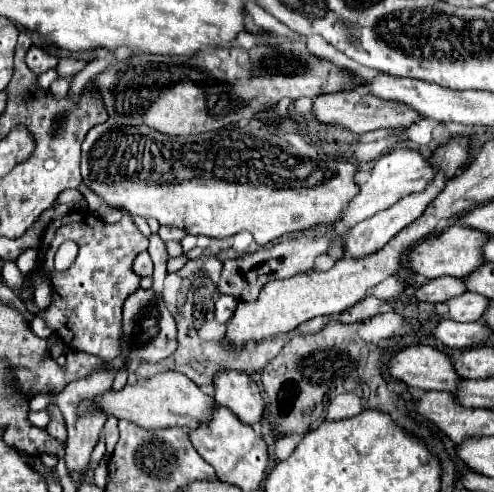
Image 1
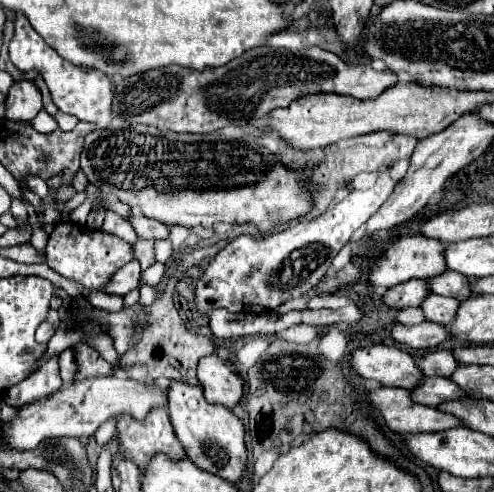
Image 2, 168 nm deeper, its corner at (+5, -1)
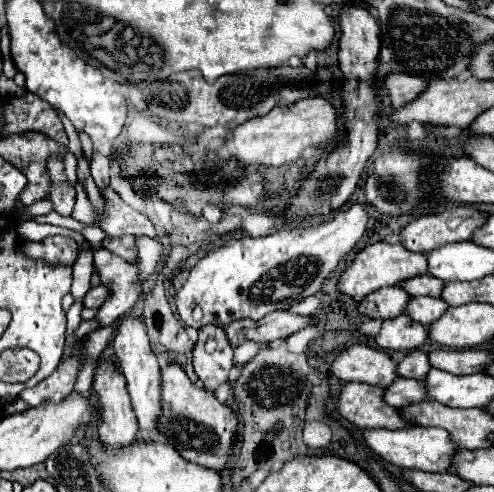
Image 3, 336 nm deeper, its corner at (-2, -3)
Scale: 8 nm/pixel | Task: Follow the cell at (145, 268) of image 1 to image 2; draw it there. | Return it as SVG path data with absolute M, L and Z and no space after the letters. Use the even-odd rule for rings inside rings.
M133 259L131 263L127 263L125 267L121 267L103 287L103 293L109 295L127 295L131 289L135 289L139 285L139 275L141 275L141 267L139 263Z

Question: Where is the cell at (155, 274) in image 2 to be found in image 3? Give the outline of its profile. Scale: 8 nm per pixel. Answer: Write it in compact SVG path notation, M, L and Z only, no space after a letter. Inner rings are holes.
M98 225L82 227L82 235L88 239L88 243L90 243L92 249L94 249L94 267L96 267L96 271L100 273L102 283L104 283L104 285L110 285L110 289L112 289L112 293L110 293L112 297L106 299L106 303L98 309L98 313L96 313L96 317L94 317L94 319L100 323L100 327L106 327L106 325L114 323L116 319L120 319L120 315L126 315L126 313L136 305L136 301L138 301L138 297L140 297L140 285L142 285L142 281L140 281L140 277L138 277L138 267L136 267L136 265L126 263L124 259L120 259L118 255L114 255L114 253L110 253L108 249L102 247L102 241L104 241L106 233L104 233Z

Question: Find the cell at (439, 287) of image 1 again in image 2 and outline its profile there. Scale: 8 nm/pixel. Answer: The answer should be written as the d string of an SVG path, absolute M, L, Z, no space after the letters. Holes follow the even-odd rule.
M411 279L401 285L389 287L383 295L383 303L391 309L407 309L407 307L419 307L421 299L427 295L425 279Z

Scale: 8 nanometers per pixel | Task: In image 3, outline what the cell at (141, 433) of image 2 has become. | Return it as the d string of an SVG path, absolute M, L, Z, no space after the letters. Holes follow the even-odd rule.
M132 315L122 317L118 321L118 329L116 329L112 347L114 347L118 361L122 363L122 371L124 371L124 377L128 381L128 393L130 393L132 409L134 409L138 425L140 425L142 439L148 443L158 435L156 425L158 425L158 419L160 419L162 397L160 397L160 363L158 363L156 355L152 353L152 349L148 345L148 335L146 335L144 323L138 317L132 317Z

